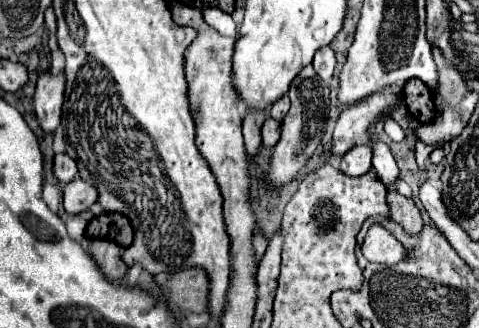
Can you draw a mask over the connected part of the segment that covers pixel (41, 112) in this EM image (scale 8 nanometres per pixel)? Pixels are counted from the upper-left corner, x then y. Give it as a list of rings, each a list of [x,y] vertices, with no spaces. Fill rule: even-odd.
[[[42,73],[36,83],[34,113],[40,129],[46,135],[54,133],[54,129],[60,125],[62,101],[64,101],[64,75]]]

